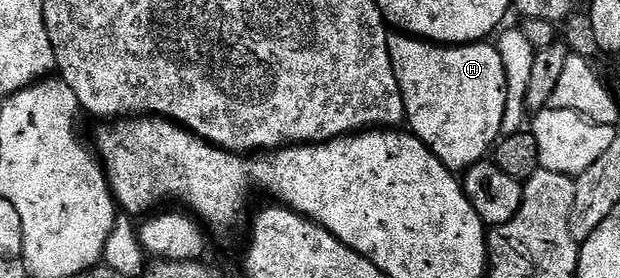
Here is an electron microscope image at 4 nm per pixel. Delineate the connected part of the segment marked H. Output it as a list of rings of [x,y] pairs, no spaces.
[[[392,34],[388,37],[388,49],[390,50],[390,62],[394,66],[394,78],[398,78],[398,90],[402,90],[406,124],[412,135],[419,138],[447,168],[453,170],[467,170],[470,165],[477,164],[480,160],[485,159],[493,151],[497,141],[501,139],[502,131],[500,132],[500,127],[506,124],[506,117],[510,107],[508,102],[508,87],[506,86],[506,66],[502,66],[502,54],[499,47],[492,42],[445,46],[442,44],[433,44],[427,40],[407,34]]]

